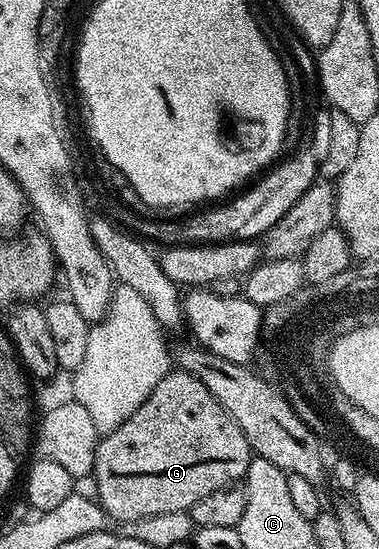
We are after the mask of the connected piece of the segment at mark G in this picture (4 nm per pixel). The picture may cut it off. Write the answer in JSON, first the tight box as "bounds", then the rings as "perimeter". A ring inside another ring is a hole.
{"bounds":[91,370,251,522],"perimeter":[[[171,370],[127,422],[98,439],[91,480],[97,483],[95,499],[110,521],[136,522],[153,515],[188,513],[195,502],[203,502],[203,498],[215,494],[220,488],[236,485],[244,477],[250,459],[251,449],[243,430],[239,430],[215,394],[211,394],[199,378]]]}

